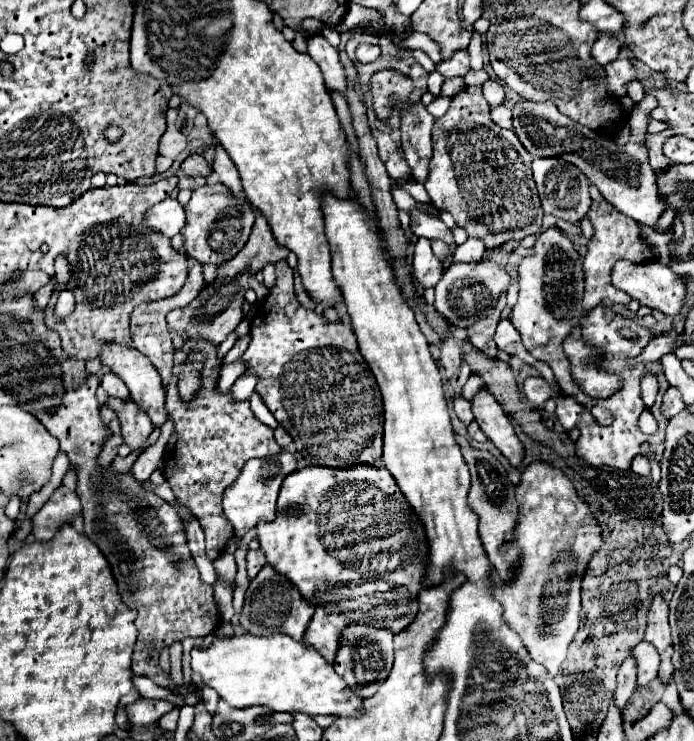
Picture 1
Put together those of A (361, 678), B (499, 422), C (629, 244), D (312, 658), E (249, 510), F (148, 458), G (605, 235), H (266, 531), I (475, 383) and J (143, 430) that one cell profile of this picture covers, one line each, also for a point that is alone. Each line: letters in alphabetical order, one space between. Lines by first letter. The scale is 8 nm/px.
A
B
C G
D
E
F
H
I
J

